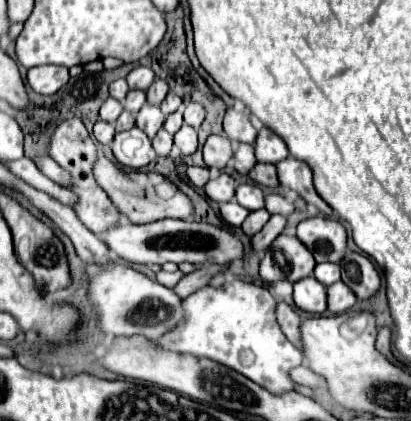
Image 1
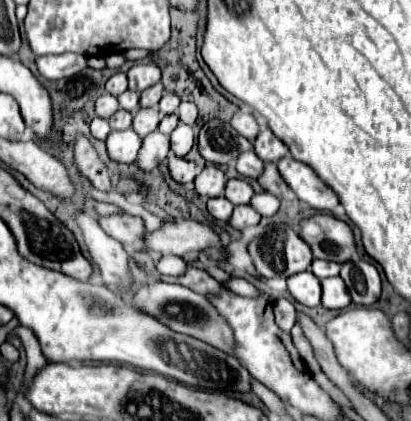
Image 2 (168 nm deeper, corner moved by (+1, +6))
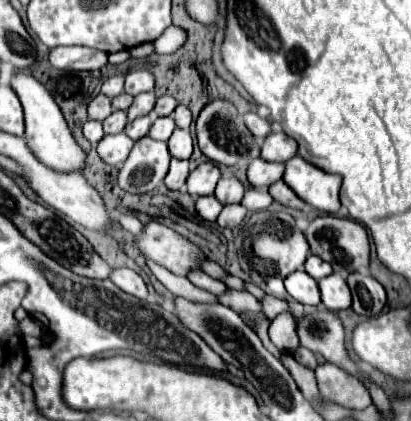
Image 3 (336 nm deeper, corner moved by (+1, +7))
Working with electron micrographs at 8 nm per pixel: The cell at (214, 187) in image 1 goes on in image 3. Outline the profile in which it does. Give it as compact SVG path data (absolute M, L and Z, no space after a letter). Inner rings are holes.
M211 162L199 164L187 178L187 192L193 198L209 196L209 194L215 192L215 186L217 186L219 178L221 178L221 172L215 164L211 164Z

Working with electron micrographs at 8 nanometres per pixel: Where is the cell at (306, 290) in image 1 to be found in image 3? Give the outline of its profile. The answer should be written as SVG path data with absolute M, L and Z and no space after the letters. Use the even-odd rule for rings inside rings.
M299 270L299 272L293 272L285 278L285 288L287 292L301 304L309 304L309 306L317 306L321 302L319 298L319 288L317 288L317 282L305 272L305 270Z

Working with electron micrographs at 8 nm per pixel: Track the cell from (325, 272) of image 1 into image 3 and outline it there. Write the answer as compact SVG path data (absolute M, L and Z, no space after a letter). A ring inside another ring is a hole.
M311 254L311 256L307 258L307 262L305 262L305 272L311 274L315 280L321 280L321 278L333 274L333 268L331 268L331 264L327 264L325 260L319 260L319 256L313 256L313 254Z

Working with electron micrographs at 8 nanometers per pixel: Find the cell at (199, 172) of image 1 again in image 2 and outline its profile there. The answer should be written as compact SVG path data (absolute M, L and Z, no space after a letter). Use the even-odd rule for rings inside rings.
M169 155L167 161L169 161L169 173L171 173L171 177L177 183L191 183L197 177L197 173L199 173L197 165L191 163L191 161L187 161L187 159Z

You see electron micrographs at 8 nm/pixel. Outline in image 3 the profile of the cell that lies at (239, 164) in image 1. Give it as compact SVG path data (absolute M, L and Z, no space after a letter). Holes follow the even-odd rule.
M255 158L247 168L247 180L255 188L269 188L275 180L281 180L283 176L283 164L271 164L263 158Z

